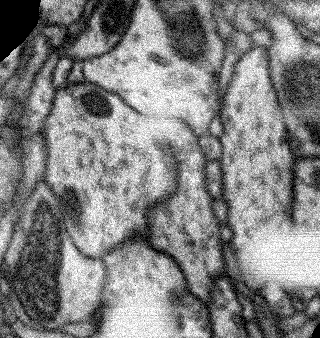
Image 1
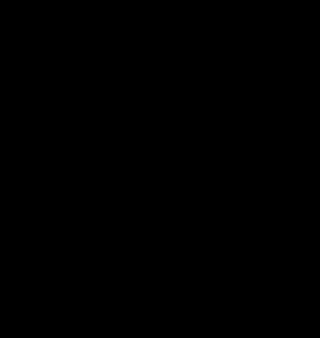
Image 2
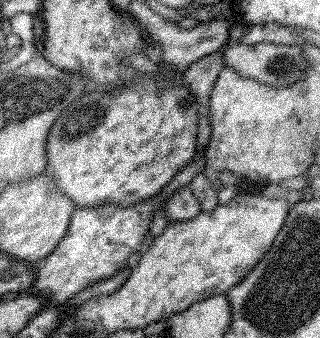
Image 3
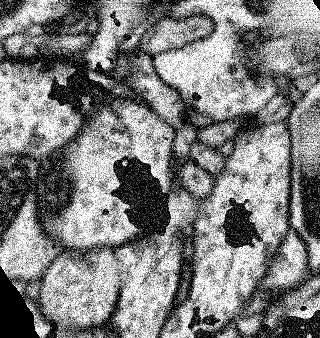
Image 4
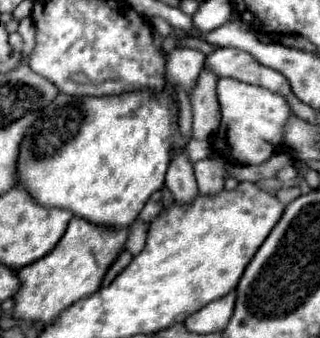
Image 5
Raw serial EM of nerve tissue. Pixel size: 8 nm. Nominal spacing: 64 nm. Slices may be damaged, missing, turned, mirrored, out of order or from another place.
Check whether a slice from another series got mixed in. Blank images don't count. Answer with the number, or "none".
none

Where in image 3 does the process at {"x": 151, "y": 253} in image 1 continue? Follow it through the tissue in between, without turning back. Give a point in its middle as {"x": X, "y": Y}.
{"x": 30, "y": 222}

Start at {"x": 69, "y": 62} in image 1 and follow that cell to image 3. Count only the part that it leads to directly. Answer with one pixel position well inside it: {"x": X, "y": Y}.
{"x": 182, "y": 48}

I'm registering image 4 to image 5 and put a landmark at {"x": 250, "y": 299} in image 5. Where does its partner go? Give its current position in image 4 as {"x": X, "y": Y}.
{"x": 312, "y": 222}

